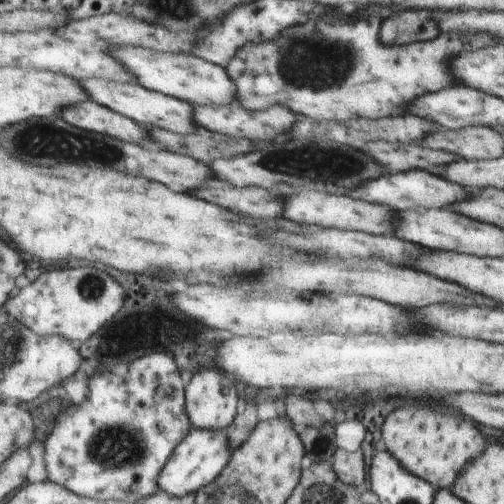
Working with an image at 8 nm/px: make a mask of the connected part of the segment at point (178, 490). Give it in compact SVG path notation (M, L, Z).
M194 428L169 458L159 477L159 492L167 492L181 497L196 493L209 485L223 472L231 461L233 452L226 430L210 430Z

